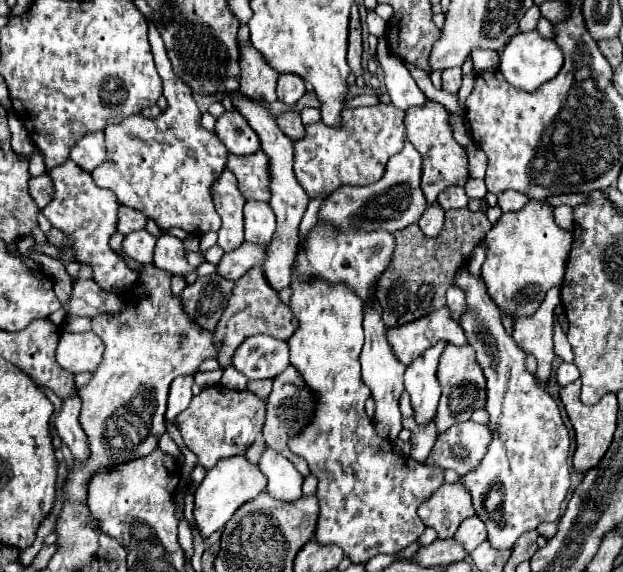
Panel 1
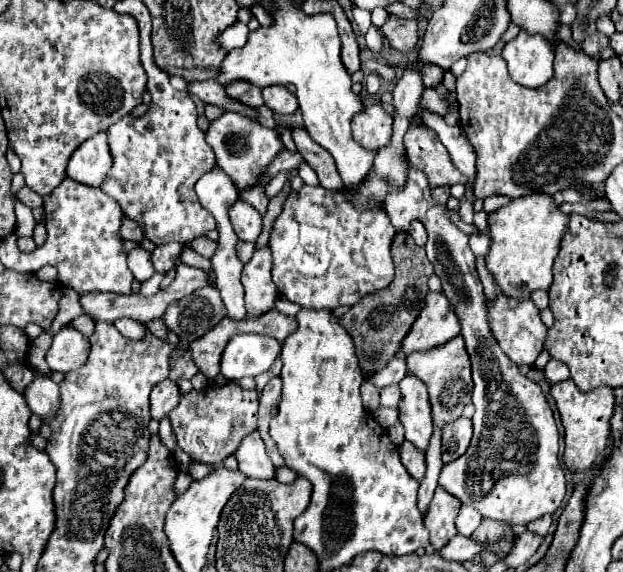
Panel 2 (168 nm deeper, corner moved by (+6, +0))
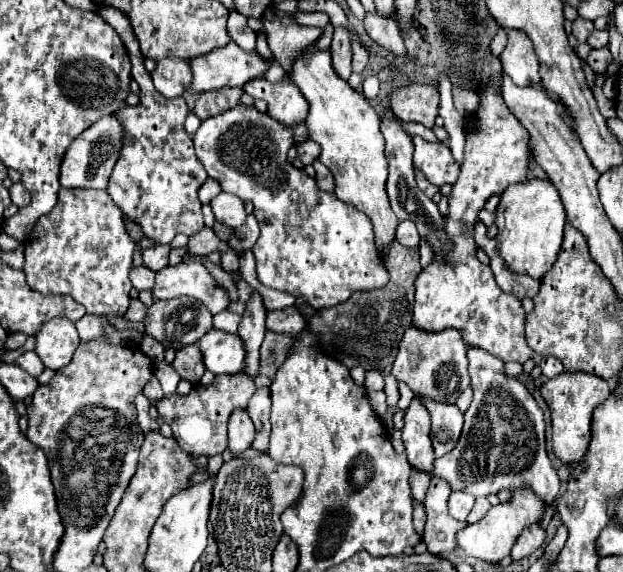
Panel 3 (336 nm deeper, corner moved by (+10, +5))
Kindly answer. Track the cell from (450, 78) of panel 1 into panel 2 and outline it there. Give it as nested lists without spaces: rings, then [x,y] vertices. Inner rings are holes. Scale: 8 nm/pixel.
[[[425,66],[423,68],[423,84],[425,88],[437,88],[443,80],[443,74],[445,70],[439,68],[439,66]]]

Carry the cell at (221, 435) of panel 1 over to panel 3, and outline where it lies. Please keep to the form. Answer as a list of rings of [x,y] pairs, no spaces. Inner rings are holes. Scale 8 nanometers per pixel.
[[[245,373],[235,375],[221,375],[215,377],[211,385],[195,385],[189,395],[179,397],[171,395],[157,403],[159,415],[165,423],[173,429],[173,437],[177,439],[179,447],[193,457],[217,455],[223,453],[227,447],[227,419],[235,409],[245,409],[251,395],[255,393],[255,383]]]

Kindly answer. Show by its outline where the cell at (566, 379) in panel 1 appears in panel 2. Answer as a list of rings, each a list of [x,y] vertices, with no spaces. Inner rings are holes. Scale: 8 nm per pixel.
[[[549,360],[543,372],[545,372],[545,378],[551,384],[557,384],[557,382],[563,382],[563,380],[569,378],[569,368],[563,362],[559,362],[559,360]]]

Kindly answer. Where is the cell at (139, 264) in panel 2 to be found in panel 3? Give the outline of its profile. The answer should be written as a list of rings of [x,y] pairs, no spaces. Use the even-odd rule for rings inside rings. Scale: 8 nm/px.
[[[133,267],[131,271],[131,283],[137,291],[145,291],[145,289],[153,289],[155,285],[155,273],[147,267]]]

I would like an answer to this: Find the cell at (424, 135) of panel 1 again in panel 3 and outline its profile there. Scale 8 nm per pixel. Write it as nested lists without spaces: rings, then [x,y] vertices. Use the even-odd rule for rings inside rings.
[[[413,137],[415,153],[413,153],[413,165],[423,171],[429,183],[441,187],[441,185],[453,185],[459,175],[459,165],[455,163],[451,151],[443,143],[429,143],[421,137]]]

